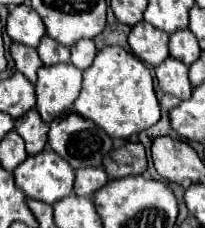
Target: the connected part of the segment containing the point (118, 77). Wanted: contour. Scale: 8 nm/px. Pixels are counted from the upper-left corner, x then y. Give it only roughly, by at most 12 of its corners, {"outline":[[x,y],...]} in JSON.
{"outline":[[122,47],[84,71],[74,111],[112,139],[160,119],[150,71]]}

